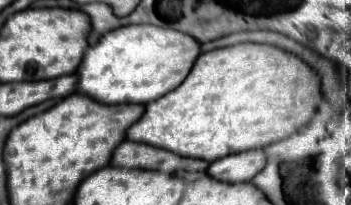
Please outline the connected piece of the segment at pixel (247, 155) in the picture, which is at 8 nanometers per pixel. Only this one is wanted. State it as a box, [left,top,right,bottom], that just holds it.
[207,149,267,183]

